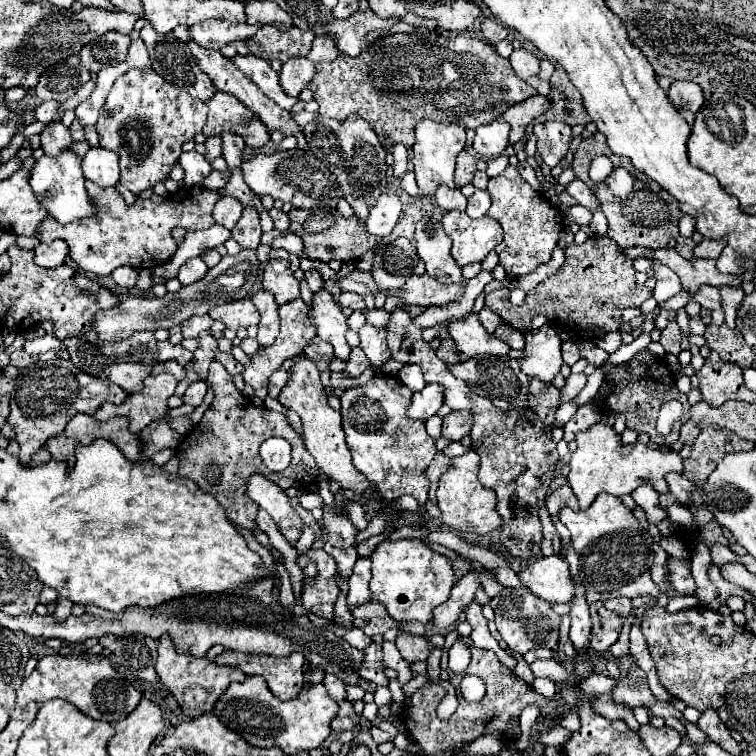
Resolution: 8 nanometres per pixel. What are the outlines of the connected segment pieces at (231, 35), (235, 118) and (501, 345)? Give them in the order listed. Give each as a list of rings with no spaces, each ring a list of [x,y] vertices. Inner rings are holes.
[[[208,20],[208,22],[192,26],[190,38],[204,48],[220,50],[222,46],[230,44],[232,40],[252,38],[260,28],[262,28],[262,24],[248,24],[248,22],[234,24],[228,20]]]
[[[216,92],[208,102],[208,120],[204,126],[206,136],[220,136],[222,132],[234,132],[244,138],[248,146],[264,146],[270,140],[268,128],[260,122],[252,110],[248,110],[236,96]]]
[[[470,312],[462,322],[454,322],[448,326],[450,338],[456,342],[456,348],[470,358],[480,356],[506,356],[510,346],[488,334],[482,324],[478,322],[478,314]]]

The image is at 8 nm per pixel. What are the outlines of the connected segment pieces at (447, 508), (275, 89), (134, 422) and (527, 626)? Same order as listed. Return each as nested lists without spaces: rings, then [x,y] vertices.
[[[468,450],[460,458],[452,458],[452,468],[442,474],[438,482],[438,508],[442,512],[442,522],[458,532],[472,532],[472,534],[490,534],[492,530],[500,528],[502,520],[496,512],[496,494],[490,488],[484,488],[478,480],[478,464],[480,456],[474,450]]]
[[[254,54],[248,56],[234,56],[234,64],[268,96],[272,98],[280,108],[284,110],[292,110],[294,104],[298,104],[300,98],[294,98],[290,94],[286,94],[280,86],[280,78],[278,74],[270,68],[270,64],[264,58],[258,58]]]
[[[158,374],[148,376],[144,380],[144,388],[134,392],[126,398],[124,404],[104,404],[100,406],[94,416],[98,420],[110,420],[112,416],[126,416],[130,420],[130,428],[138,434],[150,422],[166,416],[168,412],[168,398],[174,394],[178,380],[172,374]]]
[[[502,588],[492,600],[490,608],[494,610],[494,622],[502,636],[502,640],[508,644],[510,650],[518,654],[526,654],[532,648],[550,648],[554,650],[558,646],[558,626],[562,622],[562,616],[552,610],[552,604],[534,596],[532,592],[524,588]]]

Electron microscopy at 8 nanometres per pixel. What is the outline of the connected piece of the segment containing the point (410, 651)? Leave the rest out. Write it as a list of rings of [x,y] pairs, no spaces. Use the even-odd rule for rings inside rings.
[[[400,632],[396,636],[396,646],[398,646],[402,658],[408,664],[414,664],[418,660],[426,660],[428,658],[428,652],[432,648],[432,644],[430,644],[428,638],[414,636],[414,634],[408,634],[408,632]]]

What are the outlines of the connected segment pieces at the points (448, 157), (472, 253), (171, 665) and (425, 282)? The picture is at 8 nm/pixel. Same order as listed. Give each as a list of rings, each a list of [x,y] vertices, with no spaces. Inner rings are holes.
[[[422,120],[416,126],[416,142],[412,150],[412,164],[416,182],[420,188],[420,196],[432,196],[440,184],[456,188],[454,184],[454,164],[456,156],[466,146],[466,128],[460,124],[436,124],[432,120]]]
[[[450,210],[442,218],[442,224],[446,234],[452,238],[452,258],[458,266],[482,262],[488,252],[504,240],[502,226],[490,216],[474,220],[466,212]]]
[[[164,634],[158,640],[158,660],[156,660],[156,672],[160,676],[160,680],[164,682],[164,686],[174,694],[176,702],[180,704],[182,712],[190,718],[198,718],[204,712],[210,712],[214,702],[220,698],[222,690],[236,680],[244,680],[246,676],[232,666],[218,666],[214,662],[210,662],[206,656],[196,658],[192,654],[180,654],[174,648],[174,642],[170,640],[168,634]]]
[[[430,274],[412,276],[402,290],[406,290],[404,304],[422,304],[422,306],[446,306],[464,294],[468,280],[462,278],[458,284],[448,284],[432,278]]]

